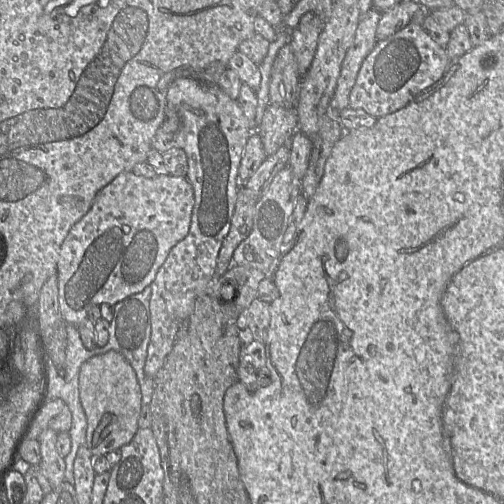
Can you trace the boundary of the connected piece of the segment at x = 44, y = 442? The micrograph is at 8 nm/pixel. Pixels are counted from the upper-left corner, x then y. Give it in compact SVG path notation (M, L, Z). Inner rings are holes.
M46 429L38 437L40 443L41 462L43 473L48 479L52 489L57 488L65 481L65 460L56 448L58 433Z

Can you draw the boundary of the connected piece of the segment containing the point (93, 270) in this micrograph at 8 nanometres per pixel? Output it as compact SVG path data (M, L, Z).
M132 171L116 176L97 193L89 211L71 227L60 247L57 276L62 319L78 326L93 305L115 305L149 286L170 250L187 236L193 207L194 190L187 177L165 174L145 178Z

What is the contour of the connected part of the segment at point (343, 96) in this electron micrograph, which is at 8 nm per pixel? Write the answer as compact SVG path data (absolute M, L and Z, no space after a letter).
M375 7L362 15L351 47L343 60L340 76L330 105L339 112L349 106L349 95L366 56L377 42L376 30L382 12Z

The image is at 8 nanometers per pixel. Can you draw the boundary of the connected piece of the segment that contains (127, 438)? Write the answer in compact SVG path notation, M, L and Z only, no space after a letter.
M110 350L81 365L79 397L87 419L86 446L93 455L106 455L131 442L139 429L142 394L135 371L121 353Z

